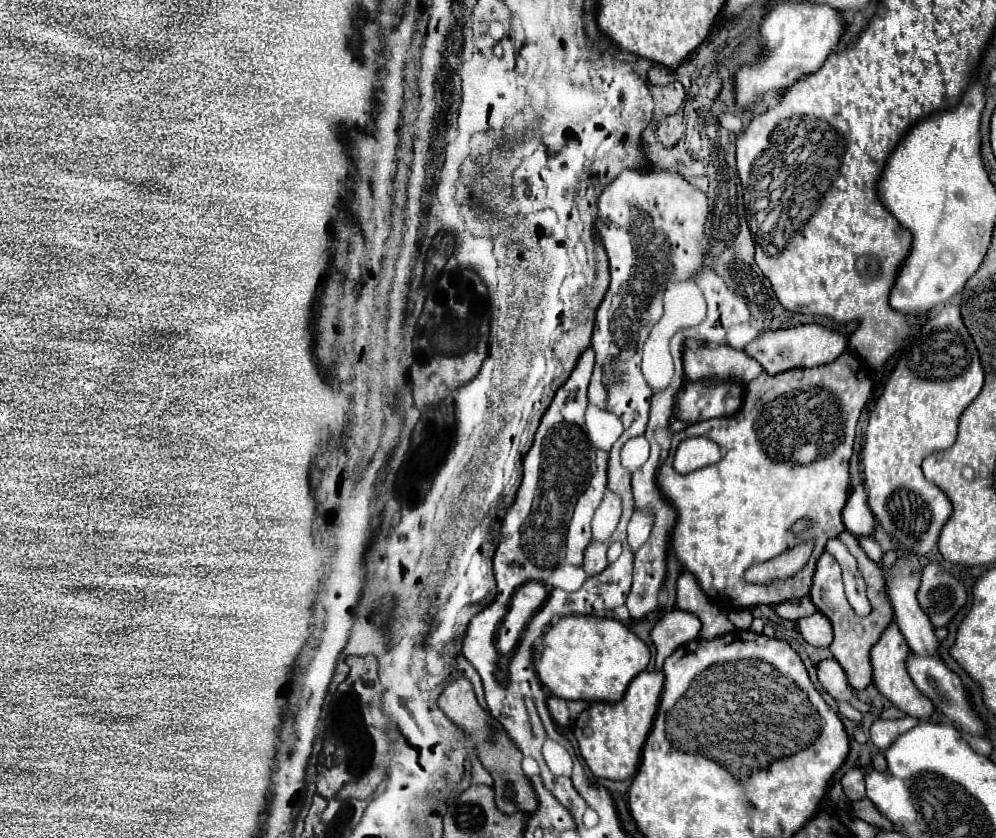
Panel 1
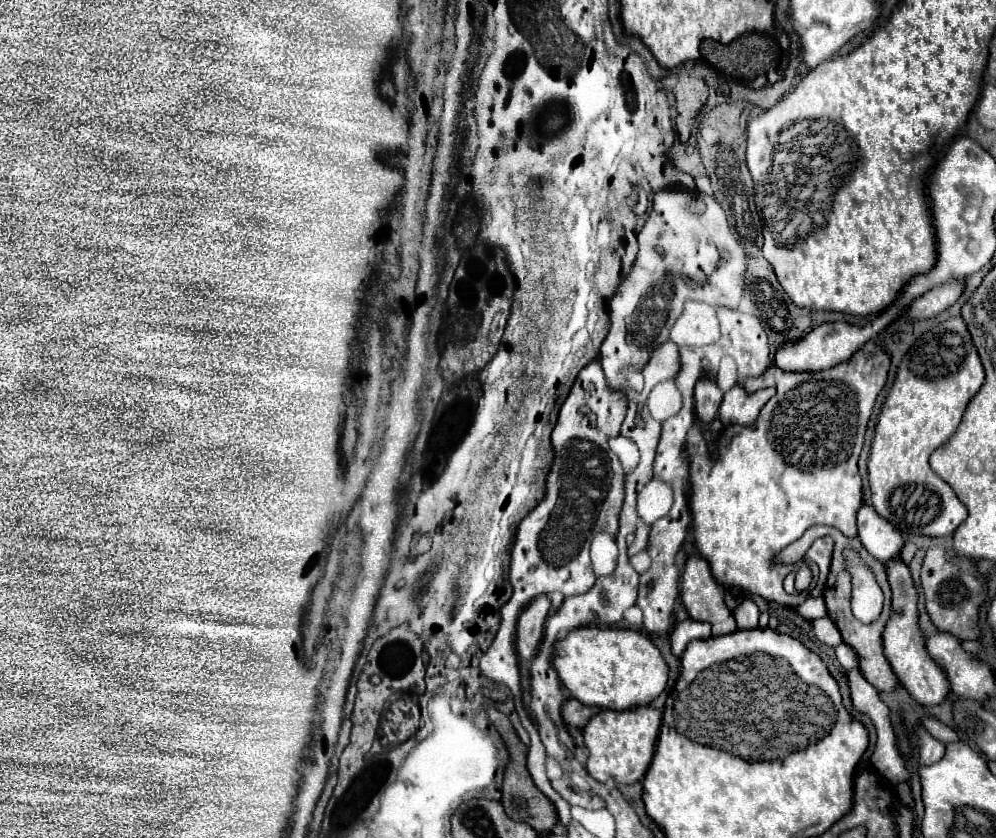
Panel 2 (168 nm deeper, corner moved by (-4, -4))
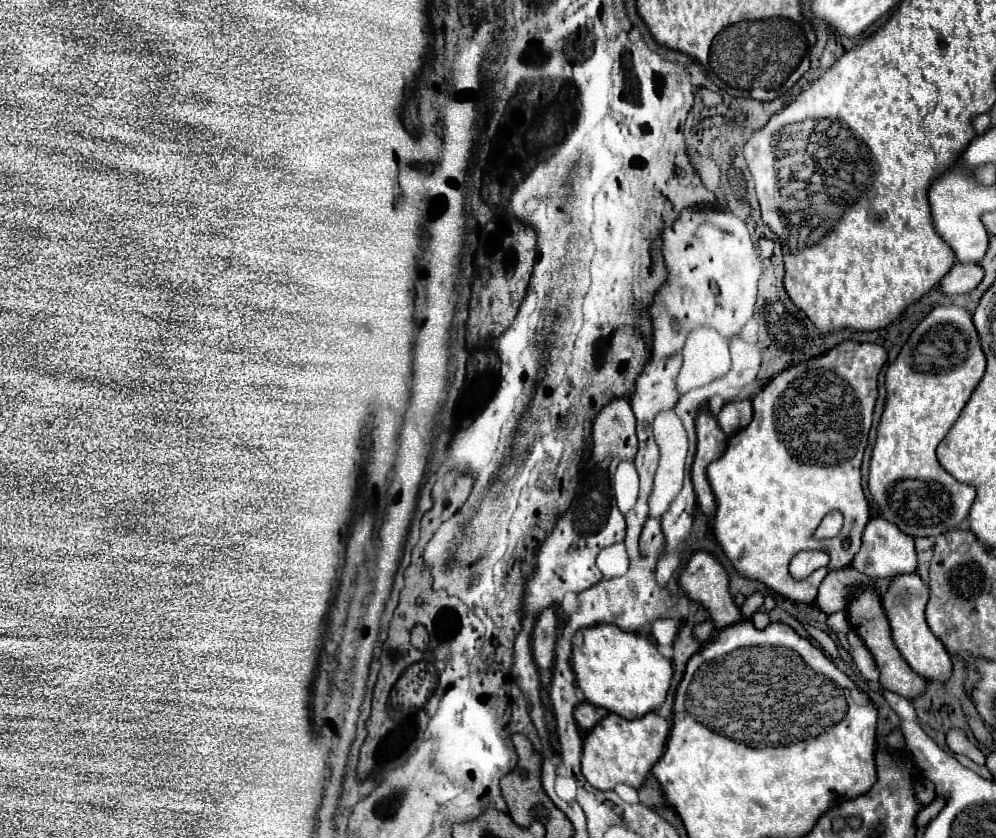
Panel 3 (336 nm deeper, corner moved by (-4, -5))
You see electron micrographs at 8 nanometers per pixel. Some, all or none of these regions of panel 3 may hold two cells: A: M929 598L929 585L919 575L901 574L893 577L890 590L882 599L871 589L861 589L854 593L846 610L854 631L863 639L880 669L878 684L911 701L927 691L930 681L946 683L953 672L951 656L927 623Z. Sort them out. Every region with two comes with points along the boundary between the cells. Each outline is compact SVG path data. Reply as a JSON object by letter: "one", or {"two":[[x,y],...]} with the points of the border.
{"A":{"two":[[882,599],[882,609],[896,648],[906,663],[928,682]]}}

